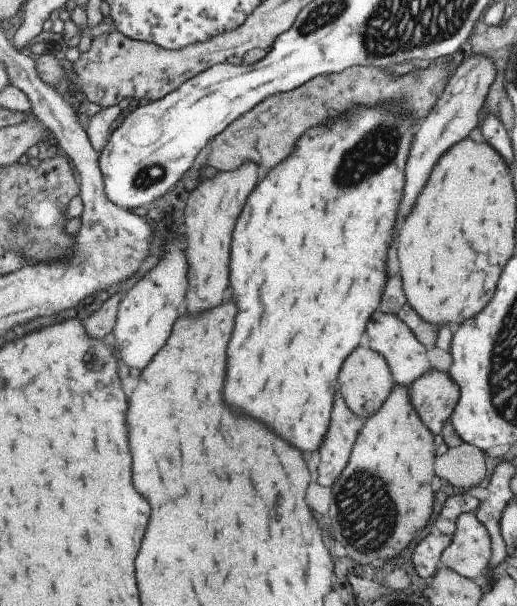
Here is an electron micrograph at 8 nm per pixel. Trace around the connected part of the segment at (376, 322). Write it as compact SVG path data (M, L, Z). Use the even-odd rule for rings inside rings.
M376 312L376 316L372 316L372 324L367 326L366 346L385 358L393 381L398 385L410 386L430 369L424 345L416 340L408 326L395 314Z

